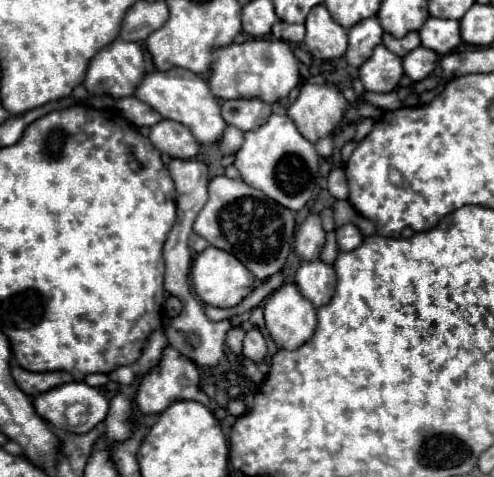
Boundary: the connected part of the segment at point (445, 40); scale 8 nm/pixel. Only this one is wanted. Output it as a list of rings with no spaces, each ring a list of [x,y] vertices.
[[[431,16],[419,30],[419,36],[425,48],[443,56],[461,44],[459,20],[439,20]]]

